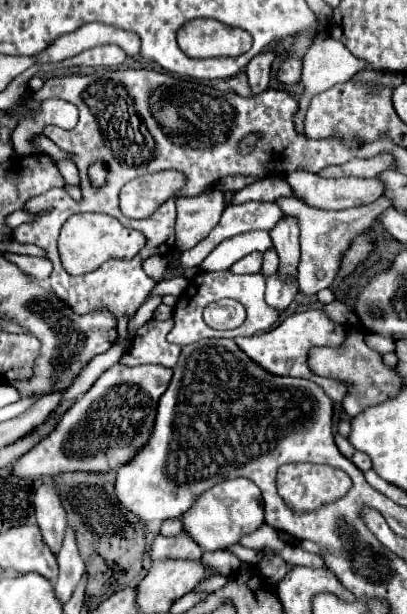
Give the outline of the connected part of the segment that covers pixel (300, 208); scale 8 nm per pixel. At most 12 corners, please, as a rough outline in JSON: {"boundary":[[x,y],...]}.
{"boundary":[[391,201],[323,211],[277,205],[301,225],[299,289],[329,287],[341,257]]}

